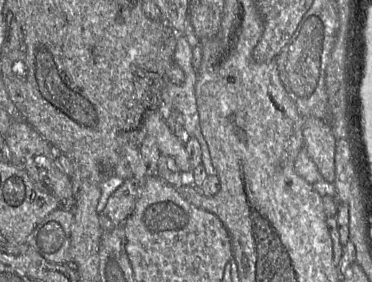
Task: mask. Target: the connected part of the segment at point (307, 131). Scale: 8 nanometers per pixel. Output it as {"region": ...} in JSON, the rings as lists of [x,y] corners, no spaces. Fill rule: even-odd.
{"region":[[[304,118],[302,125],[303,148],[326,182],[335,180],[335,145],[328,124],[318,118]]]}

